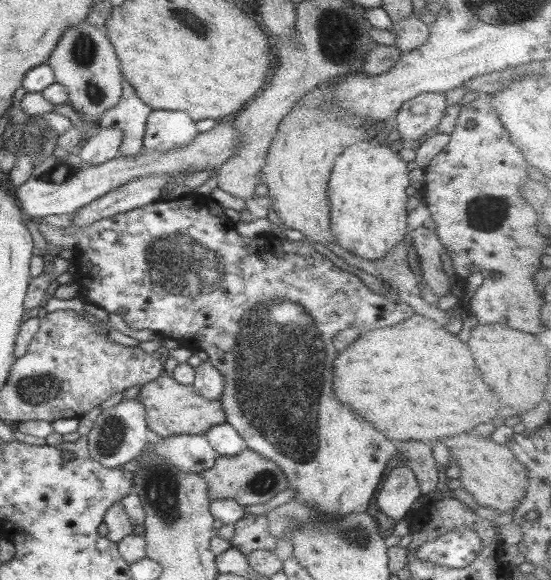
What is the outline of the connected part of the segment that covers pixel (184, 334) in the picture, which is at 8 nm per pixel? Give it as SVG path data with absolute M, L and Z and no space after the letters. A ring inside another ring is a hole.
M190 193L179 198L161 199L143 205L143 207L131 209L131 211L119 213L107 219L101 219L85 226L85 228L75 228L73 225L68 228L56 228L51 224L39 223L38 229L45 238L46 243L59 245L62 249L71 249L71 253L75 253L75 257L71 261L77 267L74 282L81 287L79 299L82 299L85 303L96 305L108 314L115 313L119 309L125 309L123 320L129 328L139 331L144 329L152 330L163 338L177 340L181 346L191 351L204 351L209 355L208 363L223 375L224 387L220 401L225 412L226 423L239 433L248 449L279 465L283 475L289 481L288 488L295 491L294 499L299 499L299 501L311 505L313 509L317 509L317 513L321 517L325 515L327 519L343 517L343 515L349 515L349 513L367 512L371 497L373 497L373 493L375 493L375 489L377 489L377 485L381 481L380 477L383 477L383 471L385 471L389 459L398 455L398 451L394 441L385 439L379 431L373 429L371 423L367 423L361 417L353 415L351 409L343 407L335 399L335 395L333 395L333 361L337 357L337 351L333 349L333 337L339 334L339 331L351 327L361 328L363 331L379 329L379 327L393 327L415 314L411 305L404 302L395 303L395 301L391 301L391 299L379 293L372 292L358 276L337 267L327 256L318 252L307 239L295 242L277 237L272 233L252 238L242 236L236 230L236 223L232 222L225 214L225 208L209 195L201 196ZM105 229L115 231L118 235L117 241L113 243L105 242L101 238L101 231L105 231Z

